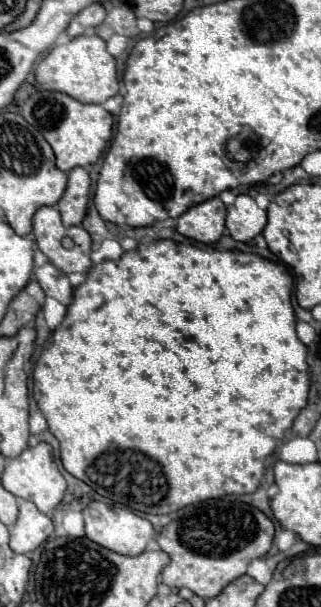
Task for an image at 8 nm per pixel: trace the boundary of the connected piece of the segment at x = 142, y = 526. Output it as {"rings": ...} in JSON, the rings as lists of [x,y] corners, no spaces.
{"rings":[[[93,500],[83,510],[83,516],[85,516],[87,538],[91,538],[93,542],[97,542],[113,552],[125,554],[125,556],[137,556],[137,554],[145,552],[147,542],[155,536],[155,530],[149,520],[137,516],[135,512],[131,512],[129,508],[123,508],[119,504],[105,504],[105,502]]]}

